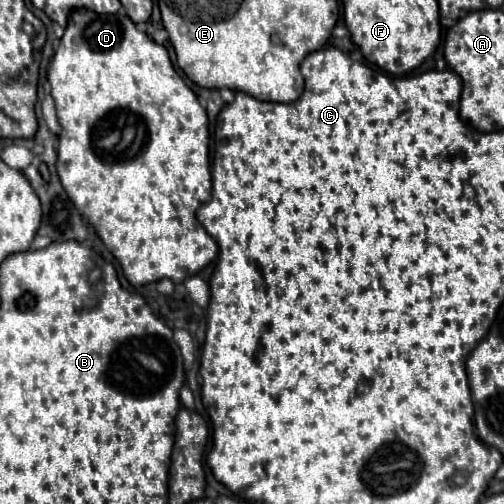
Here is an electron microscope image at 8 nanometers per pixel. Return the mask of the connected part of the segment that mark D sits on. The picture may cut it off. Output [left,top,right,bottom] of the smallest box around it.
[47,10,217,286]

